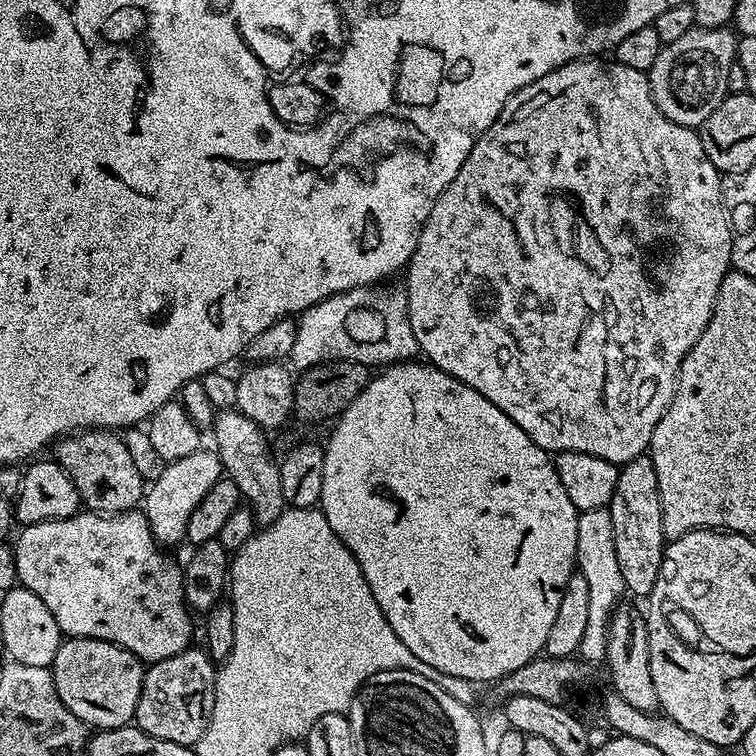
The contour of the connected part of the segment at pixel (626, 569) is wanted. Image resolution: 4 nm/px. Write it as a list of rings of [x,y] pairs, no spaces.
[[[645,454],[619,465],[618,486],[614,486],[612,500],[608,503],[610,518],[614,522],[614,551],[618,553],[618,567],[622,570],[622,582],[629,593],[636,596],[652,596],[656,591],[658,570],[662,566],[666,541],[662,530],[662,502],[658,494],[658,474],[654,474],[651,455]]]

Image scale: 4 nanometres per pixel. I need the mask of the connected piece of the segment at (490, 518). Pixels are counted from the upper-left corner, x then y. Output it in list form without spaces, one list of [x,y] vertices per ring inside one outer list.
[[[397,362],[387,365],[381,371],[384,372],[381,376],[378,376],[378,374],[373,375],[368,385],[346,406],[344,412],[341,412],[335,423],[331,425],[333,428],[332,433],[328,436],[328,444],[325,443],[323,445],[322,494],[320,495],[318,507],[324,513],[326,522],[330,522],[330,530],[334,530],[334,534],[338,534],[338,538],[342,538],[342,542],[350,550],[350,554],[354,554],[358,566],[362,566],[362,574],[366,578],[366,586],[370,586],[370,590],[374,594],[374,602],[378,602],[378,606],[382,606],[382,614],[386,614],[386,622],[390,622],[391,628],[394,629],[394,634],[398,634],[398,638],[402,638],[402,643],[410,649],[410,654],[414,654],[414,658],[426,662],[426,666],[434,666],[434,670],[442,670],[442,674],[454,674],[454,678],[466,678],[473,682],[481,682],[480,680],[499,682],[503,676],[518,670],[518,666],[526,666],[526,662],[535,660],[537,656],[544,652],[544,643],[546,642],[546,637],[550,634],[550,625],[554,623],[554,618],[558,618],[558,605],[562,602],[562,590],[566,590],[566,582],[570,582],[570,578],[576,568],[578,510],[574,506],[574,502],[570,502],[562,482],[558,482],[558,470],[553,457],[545,448],[535,444],[530,438],[530,434],[526,434],[526,430],[522,430],[522,426],[518,426],[506,414],[502,414],[502,410],[498,410],[498,406],[494,406],[494,402],[490,402],[490,398],[478,394],[478,390],[466,386],[458,378],[446,374],[443,370],[435,368],[430,363],[416,363]]]

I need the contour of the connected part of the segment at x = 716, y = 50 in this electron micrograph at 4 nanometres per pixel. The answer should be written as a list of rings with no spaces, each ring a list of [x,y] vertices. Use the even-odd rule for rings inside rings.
[[[693,27],[682,38],[661,47],[658,59],[648,71],[648,85],[654,98],[654,106],[687,128],[699,129],[701,124],[718,110],[725,96],[729,95],[728,72],[736,62],[737,33],[731,27]]]

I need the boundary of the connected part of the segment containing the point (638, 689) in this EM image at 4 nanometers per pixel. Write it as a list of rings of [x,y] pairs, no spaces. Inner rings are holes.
[[[617,607],[608,623],[604,664],[606,669],[608,668],[609,678],[612,679],[610,688],[637,710],[656,712],[660,708],[660,703],[658,702],[658,690],[654,690],[654,682],[650,678],[648,626],[642,612],[636,608],[624,607]]]

